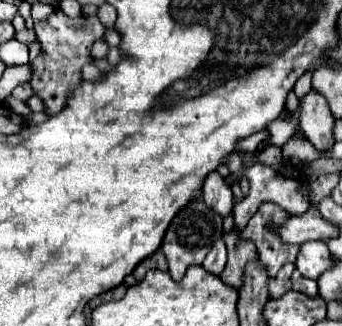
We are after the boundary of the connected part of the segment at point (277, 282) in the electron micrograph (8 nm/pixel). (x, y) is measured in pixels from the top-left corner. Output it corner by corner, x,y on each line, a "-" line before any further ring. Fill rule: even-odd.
285,263
281,267
281,271
277,273
277,277
273,277
269,281
269,295
271,297
281,297
285,291
291,289
291,273
293,273
295,265
293,263

